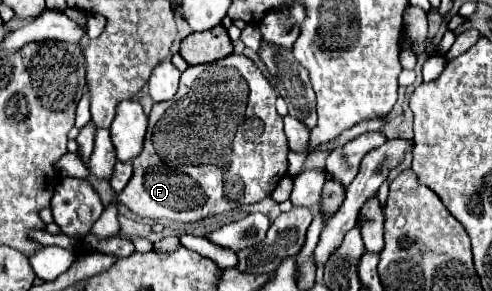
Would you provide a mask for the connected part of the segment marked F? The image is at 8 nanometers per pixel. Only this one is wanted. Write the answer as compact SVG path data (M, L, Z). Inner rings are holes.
M229 54L211 64L189 66L181 74L177 94L167 102L153 104L145 148L133 160L133 178L117 196L117 202L141 218L197 222L271 196L277 182L287 174L289 152L283 118L275 110L275 98L275 88L247 56Z

